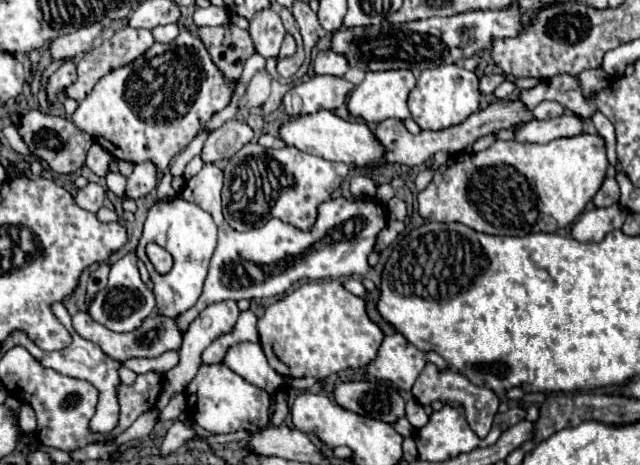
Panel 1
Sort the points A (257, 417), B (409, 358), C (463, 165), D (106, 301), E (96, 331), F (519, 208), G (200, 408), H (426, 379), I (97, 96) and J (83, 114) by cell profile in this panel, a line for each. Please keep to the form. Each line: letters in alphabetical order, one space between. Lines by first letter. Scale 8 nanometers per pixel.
A G
B
C F
D
E
H
I J

